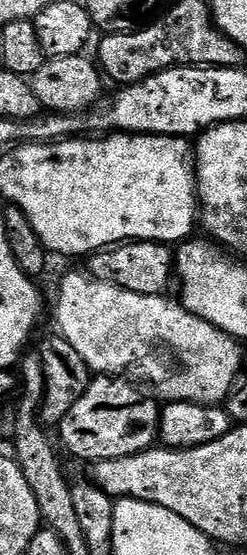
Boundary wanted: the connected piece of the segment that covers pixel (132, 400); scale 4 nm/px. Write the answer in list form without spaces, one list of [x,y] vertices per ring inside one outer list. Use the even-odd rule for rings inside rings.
[[[116,376],[94,377],[60,424],[60,445],[86,464],[141,454],[158,441],[161,411],[158,399],[134,383]]]

